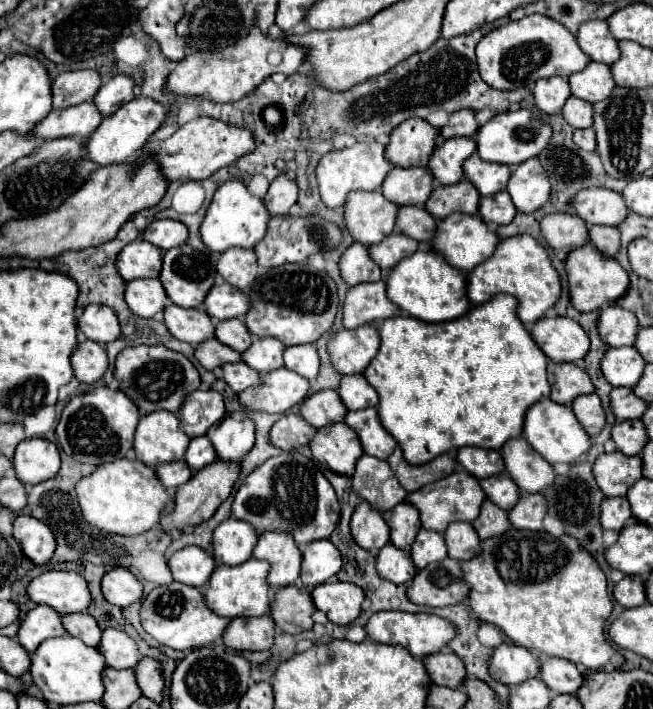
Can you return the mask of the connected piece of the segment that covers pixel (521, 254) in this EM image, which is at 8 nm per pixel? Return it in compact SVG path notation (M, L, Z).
M521 234L501 240L493 256L467 274L467 296L473 306L487 302L497 292L517 298L517 316L525 326L533 326L533 322L537 322L545 314L545 310L549 310L557 302L561 294L559 276L551 266L547 250L535 238Z

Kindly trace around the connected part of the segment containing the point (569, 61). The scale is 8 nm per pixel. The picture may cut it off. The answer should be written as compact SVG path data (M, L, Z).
M531 14L493 28L477 44L479 74L497 90L515 90L521 86L521 82L531 88L539 78L567 78L573 72L581 72L589 62L589 56L577 46L575 36L563 24L555 22L553 18L545 18L543 14Z

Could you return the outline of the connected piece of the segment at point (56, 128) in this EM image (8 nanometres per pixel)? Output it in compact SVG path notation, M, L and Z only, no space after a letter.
M87 100L79 106L71 106L65 110L53 108L37 126L35 132L43 140L53 140L53 138L65 138L65 136L75 136L75 138L89 138L93 130L97 130L101 122L101 114L97 114L97 106L93 106L93 100Z

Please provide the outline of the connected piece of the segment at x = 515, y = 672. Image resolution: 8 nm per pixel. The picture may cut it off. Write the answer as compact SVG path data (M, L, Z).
M499 644L489 656L489 674L501 684L513 686L539 674L539 662L527 648L515 644Z

